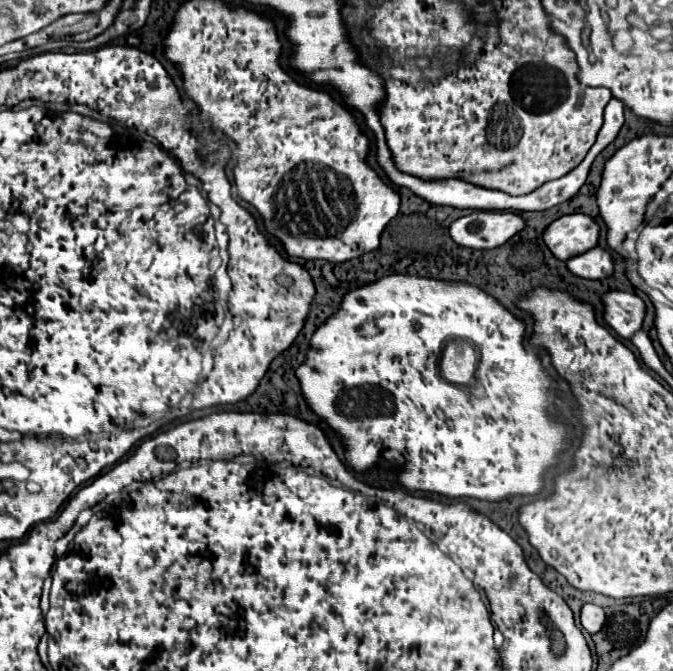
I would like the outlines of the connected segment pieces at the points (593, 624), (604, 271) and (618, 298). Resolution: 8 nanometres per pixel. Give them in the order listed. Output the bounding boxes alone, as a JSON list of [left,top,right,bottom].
[[581,604,605,634],[565,248,613,280],[601,290,645,340]]

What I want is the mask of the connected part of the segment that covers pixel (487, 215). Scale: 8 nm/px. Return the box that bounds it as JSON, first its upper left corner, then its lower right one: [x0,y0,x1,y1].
[449,210,525,250]

